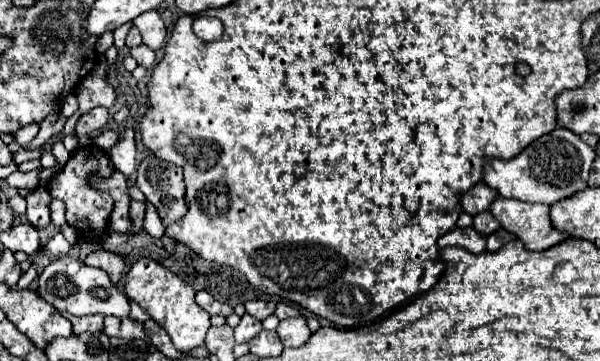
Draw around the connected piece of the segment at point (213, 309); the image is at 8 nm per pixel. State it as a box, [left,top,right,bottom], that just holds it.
[196,290,234,318]

